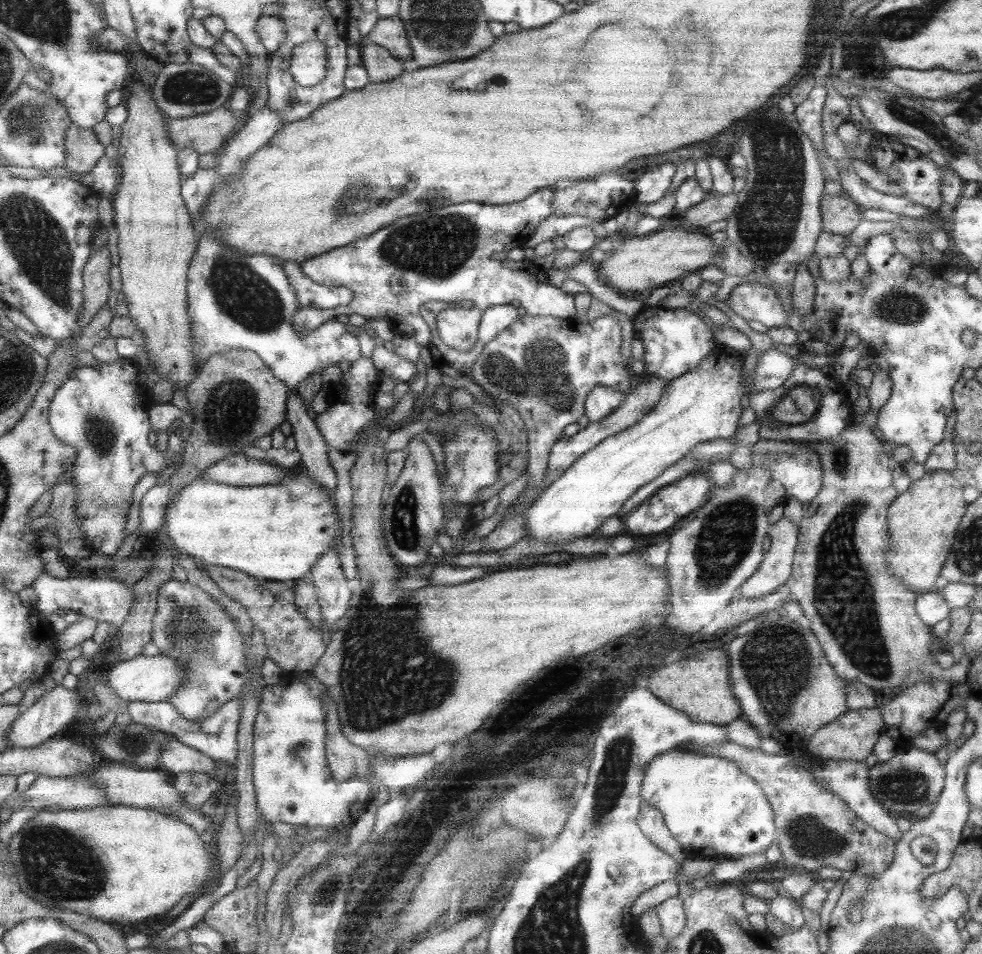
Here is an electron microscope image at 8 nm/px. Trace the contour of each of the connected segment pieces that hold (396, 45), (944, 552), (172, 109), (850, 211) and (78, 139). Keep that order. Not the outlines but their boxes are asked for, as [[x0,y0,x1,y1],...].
[[368,14,415,60],[884,472,966,595],[153,61,235,118],[821,194,862,237],[65,122,106,174]]

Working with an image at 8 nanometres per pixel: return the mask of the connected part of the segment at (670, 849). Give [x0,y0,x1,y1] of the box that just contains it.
[637,801,687,864]

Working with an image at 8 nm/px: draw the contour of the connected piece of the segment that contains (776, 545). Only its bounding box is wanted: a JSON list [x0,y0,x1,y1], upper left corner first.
[740,517,798,598]

